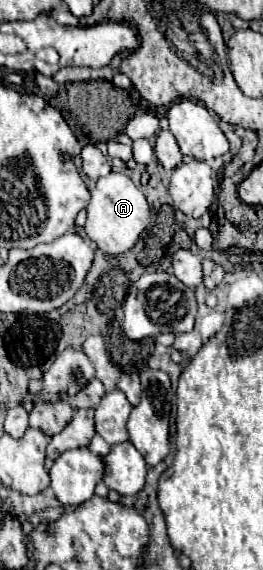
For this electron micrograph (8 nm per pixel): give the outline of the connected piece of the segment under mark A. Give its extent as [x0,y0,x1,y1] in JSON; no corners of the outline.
[85,172,151,256]

